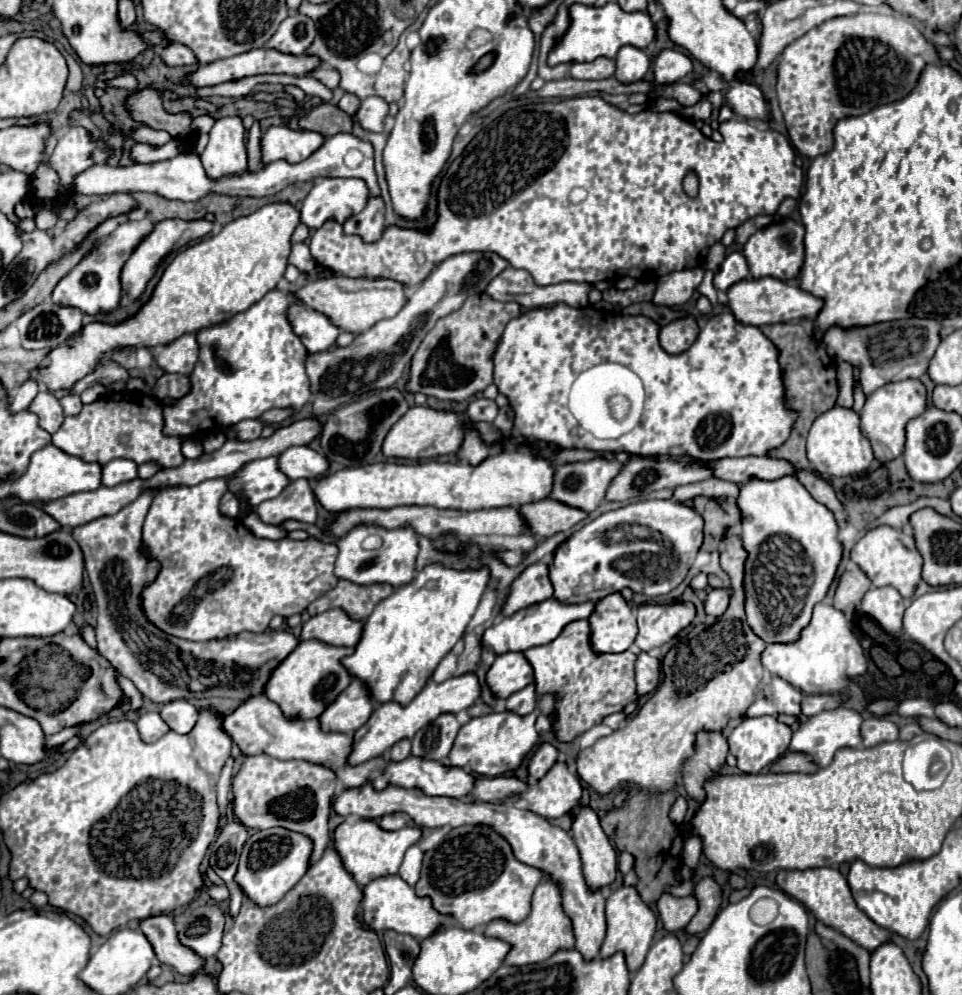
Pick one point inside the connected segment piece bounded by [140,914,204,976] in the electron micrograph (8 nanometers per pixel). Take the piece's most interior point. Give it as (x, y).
(160, 930)

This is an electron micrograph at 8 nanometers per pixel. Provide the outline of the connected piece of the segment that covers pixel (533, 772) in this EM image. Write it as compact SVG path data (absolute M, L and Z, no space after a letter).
M540 744L528 762L528 776L540 780L550 770L554 760L556 760L556 748L550 744Z

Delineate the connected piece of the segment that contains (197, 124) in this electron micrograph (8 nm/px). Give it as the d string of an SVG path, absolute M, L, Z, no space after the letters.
M202 114L202 116L198 116L193 120L191 124L191 132L196 134L208 133L208 130L214 126L214 122L216 122L214 116L210 116L210 114Z

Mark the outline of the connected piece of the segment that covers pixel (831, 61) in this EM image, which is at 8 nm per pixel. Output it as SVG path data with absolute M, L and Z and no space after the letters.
M858 12L808 30L786 46L776 72L779 107L792 144L808 158L828 154L834 148L832 130L838 120L906 98L922 70L938 60L936 46L908 16L900 14Z

